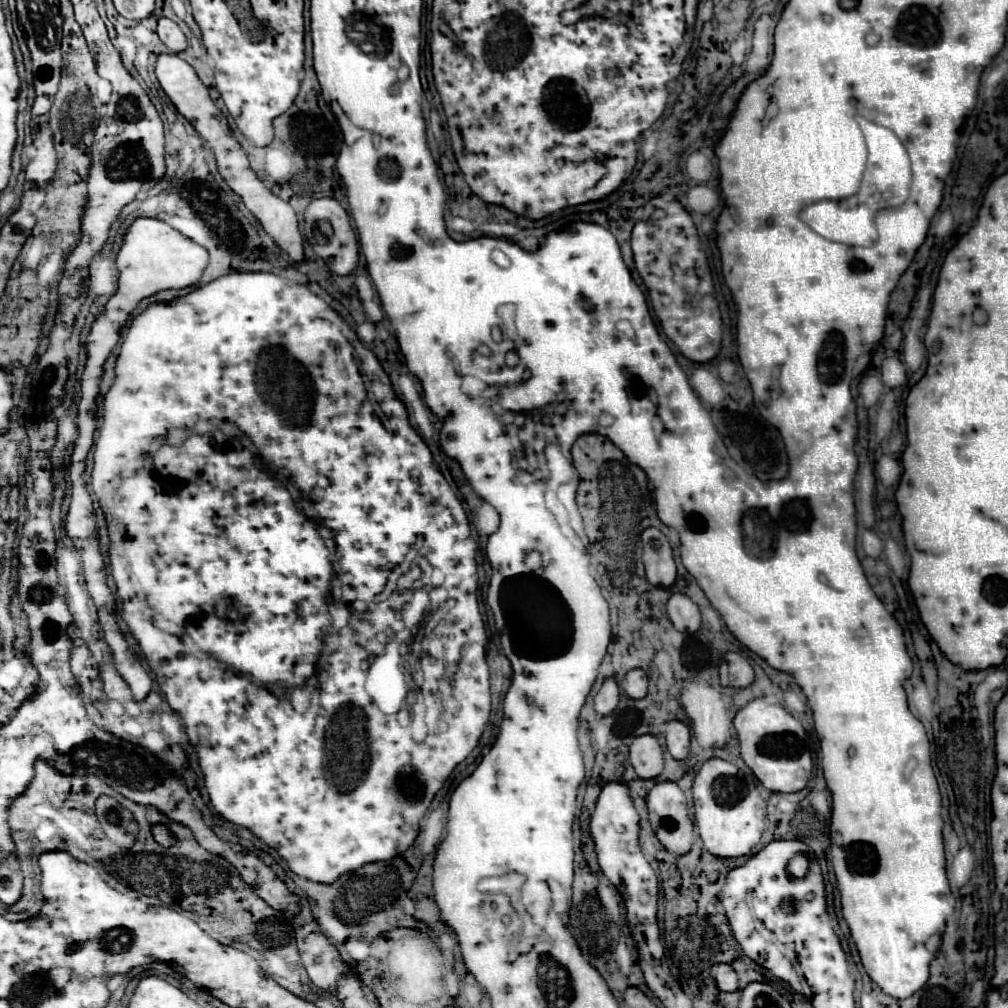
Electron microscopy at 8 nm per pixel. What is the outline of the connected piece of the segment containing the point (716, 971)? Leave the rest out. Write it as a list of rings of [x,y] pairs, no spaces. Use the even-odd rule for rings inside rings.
[[[715,964],[715,966],[711,968],[711,976],[715,978],[717,986],[719,986],[723,992],[737,992],[737,990],[739,990],[737,974],[735,974],[735,970],[733,970],[729,964]]]

